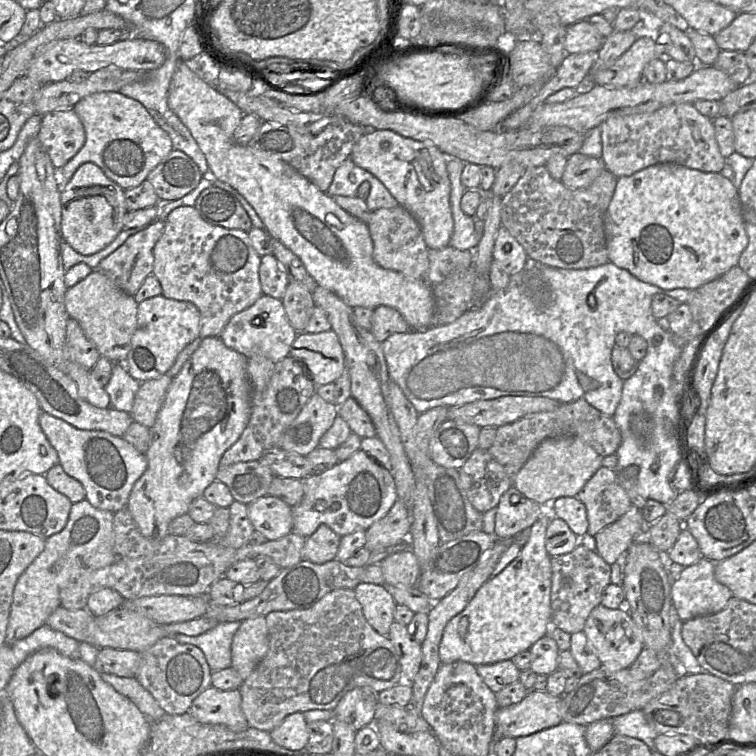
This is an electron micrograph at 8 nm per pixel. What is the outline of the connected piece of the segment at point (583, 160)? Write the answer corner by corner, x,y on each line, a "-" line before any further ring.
576,152
568,157
561,182
569,189
588,187
606,169
602,158

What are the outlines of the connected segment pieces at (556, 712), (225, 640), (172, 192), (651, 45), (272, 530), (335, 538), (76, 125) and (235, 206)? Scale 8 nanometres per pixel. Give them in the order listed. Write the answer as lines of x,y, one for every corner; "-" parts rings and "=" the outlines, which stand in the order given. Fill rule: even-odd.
532,689
519,703
498,708
495,722
501,737
514,739
559,725
561,697
=
241,621
224,622
198,636
177,634
173,638
180,644
198,647
214,672
231,667
232,640
240,625
=
173,150
148,174
146,181
153,186
160,201
177,200
191,192
201,181
202,173
197,164
184,152
=
650,38
637,39
608,69
593,75
593,83
604,87
628,87
643,81
643,69
656,58
664,58
665,45
=
266,495
247,506
254,529
267,540
278,540
293,532
292,508
280,498
=
325,524
306,538
302,549
302,559
316,564
323,564
336,558
341,536
=
72,108
42,115
37,138
56,169
62,168
84,145
85,130
=
217,186
204,189
194,207
200,216
212,225
227,229
240,229
248,233
253,227
251,219
238,199

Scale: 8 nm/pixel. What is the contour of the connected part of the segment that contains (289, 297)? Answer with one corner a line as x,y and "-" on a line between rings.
290,282
281,299
291,326
298,332
304,332
315,307
312,293
303,285

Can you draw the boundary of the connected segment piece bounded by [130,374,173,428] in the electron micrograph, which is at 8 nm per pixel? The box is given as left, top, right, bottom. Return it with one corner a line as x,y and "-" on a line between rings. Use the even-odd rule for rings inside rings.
164,374
159,378
140,383
130,413
134,422
147,428
151,428
155,424
172,379

